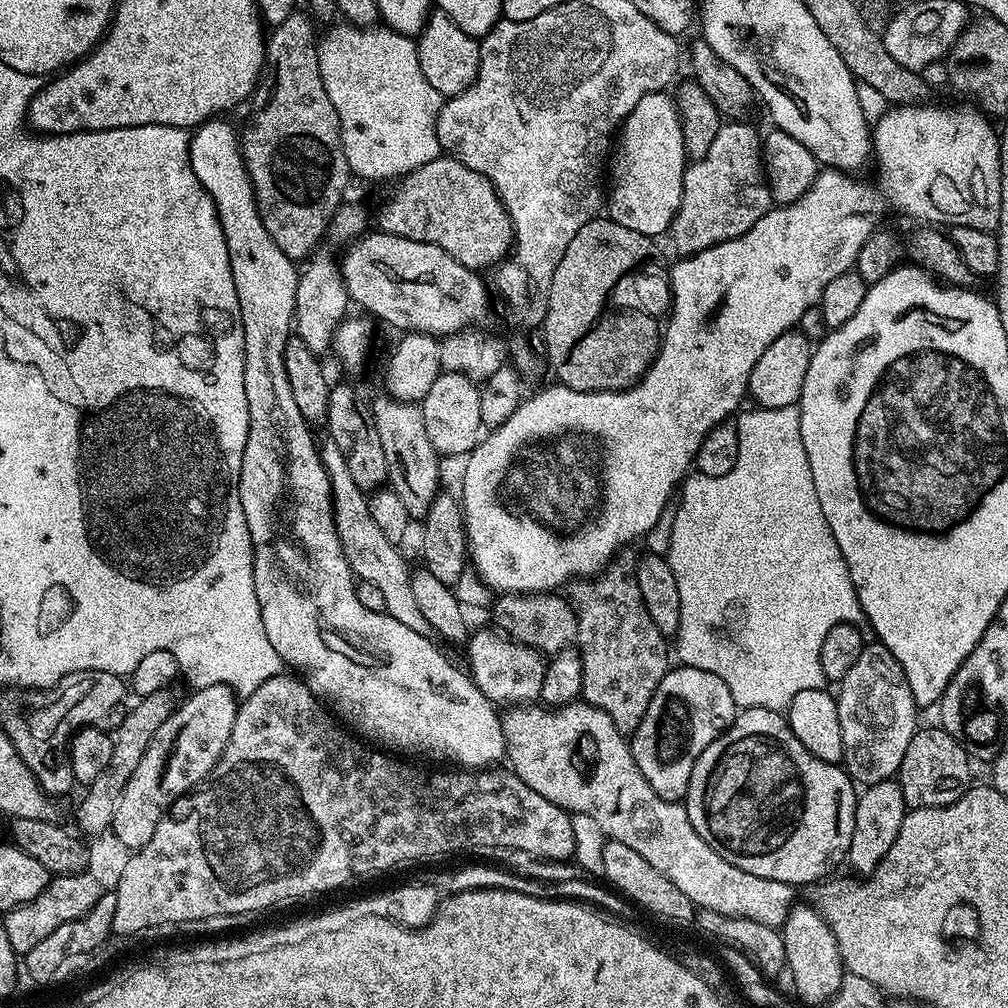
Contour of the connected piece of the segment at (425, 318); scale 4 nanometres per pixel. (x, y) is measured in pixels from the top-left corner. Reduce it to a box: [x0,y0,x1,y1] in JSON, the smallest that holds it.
[339,230,490,338]

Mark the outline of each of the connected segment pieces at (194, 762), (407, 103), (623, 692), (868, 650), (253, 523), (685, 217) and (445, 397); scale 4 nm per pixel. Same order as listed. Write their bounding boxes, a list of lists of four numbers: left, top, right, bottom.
[[110,684,238,850],[316,22,445,181],[575,554,670,734],[835,642,918,786],[188,118,506,770],[670,123,773,256],[419,371,482,458]]

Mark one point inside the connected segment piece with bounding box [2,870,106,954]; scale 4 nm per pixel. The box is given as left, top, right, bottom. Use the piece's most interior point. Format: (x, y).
(65, 899)

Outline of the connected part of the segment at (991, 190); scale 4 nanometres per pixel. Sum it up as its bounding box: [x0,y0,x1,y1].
[871,102,999,232]

